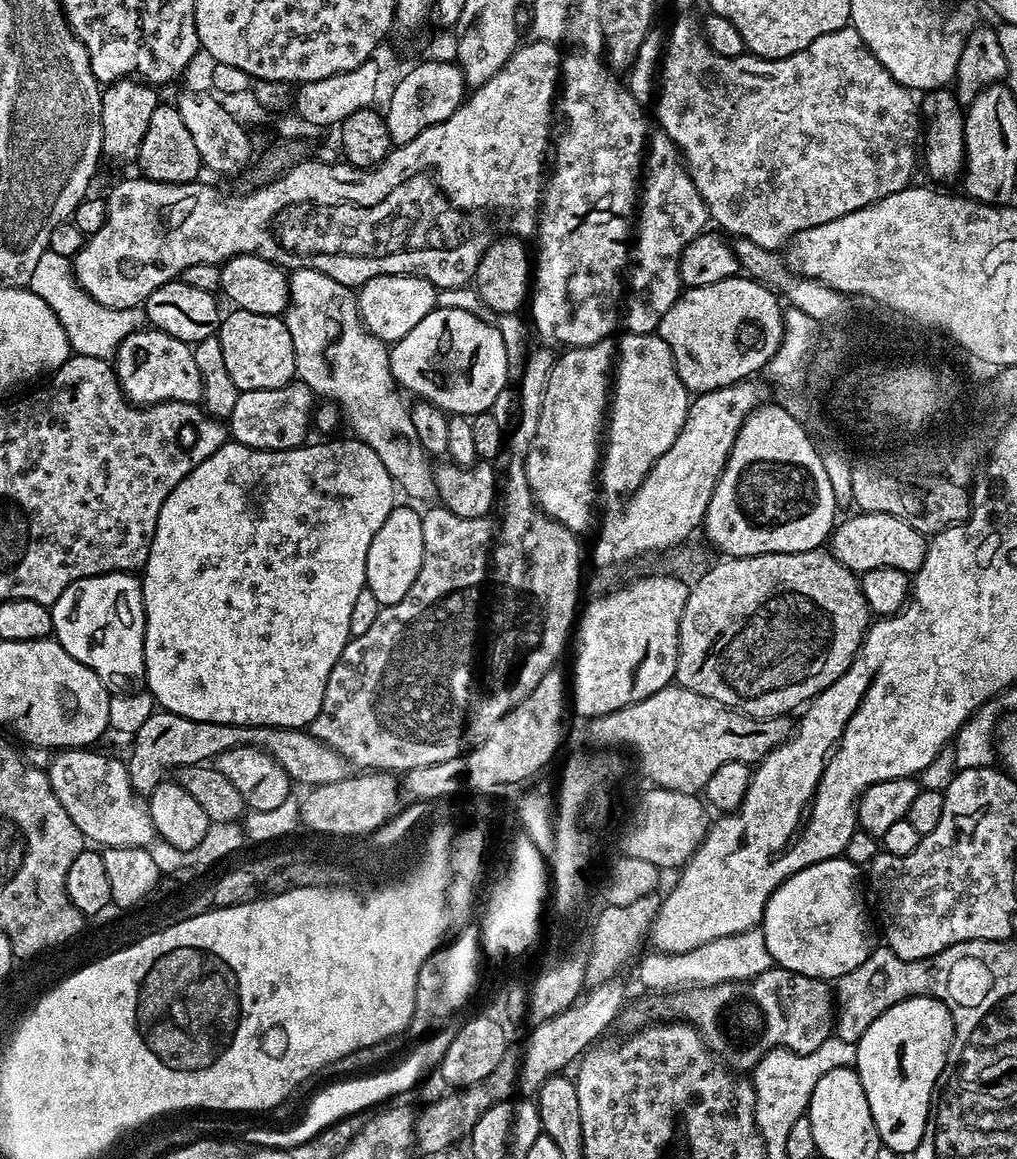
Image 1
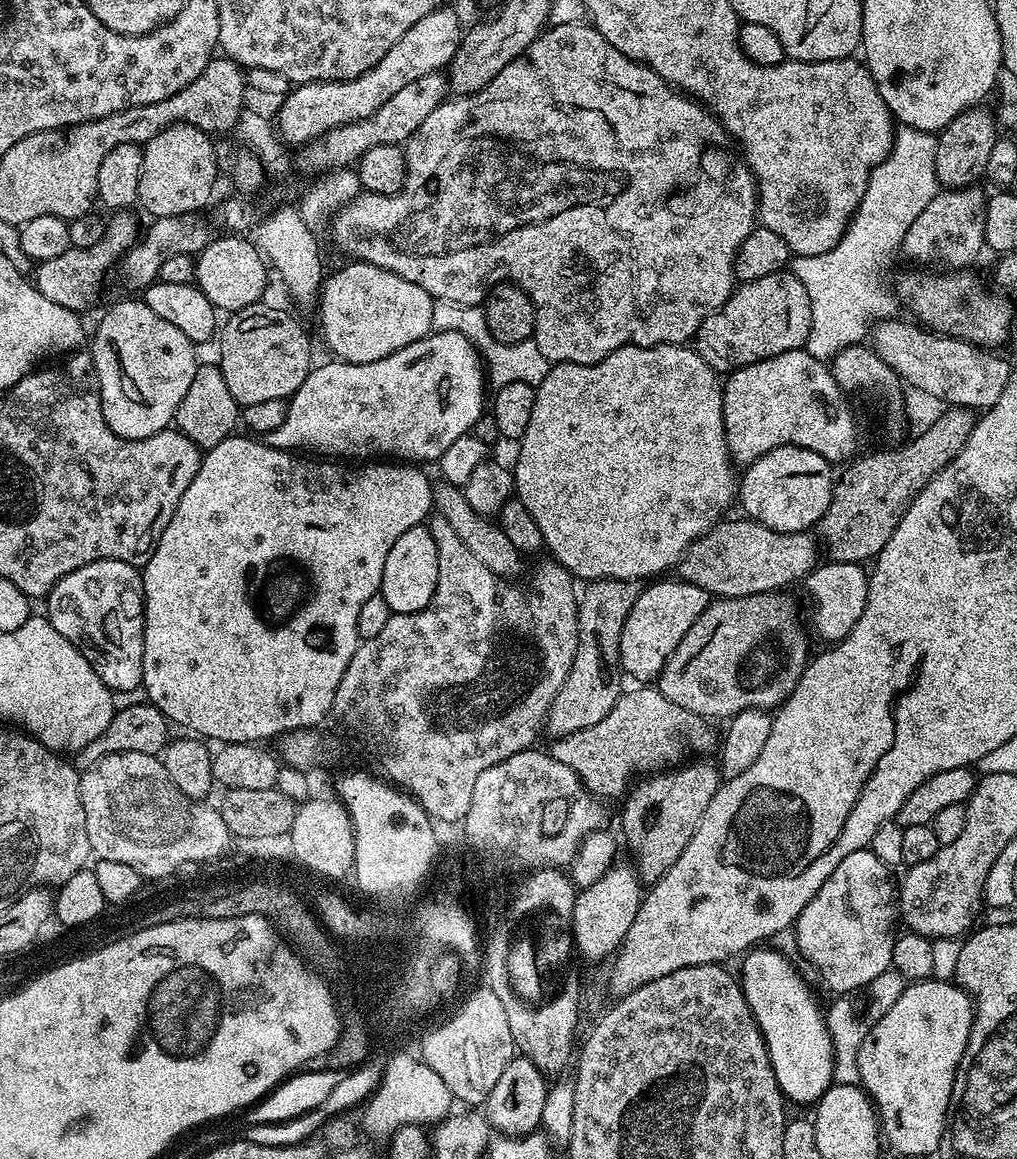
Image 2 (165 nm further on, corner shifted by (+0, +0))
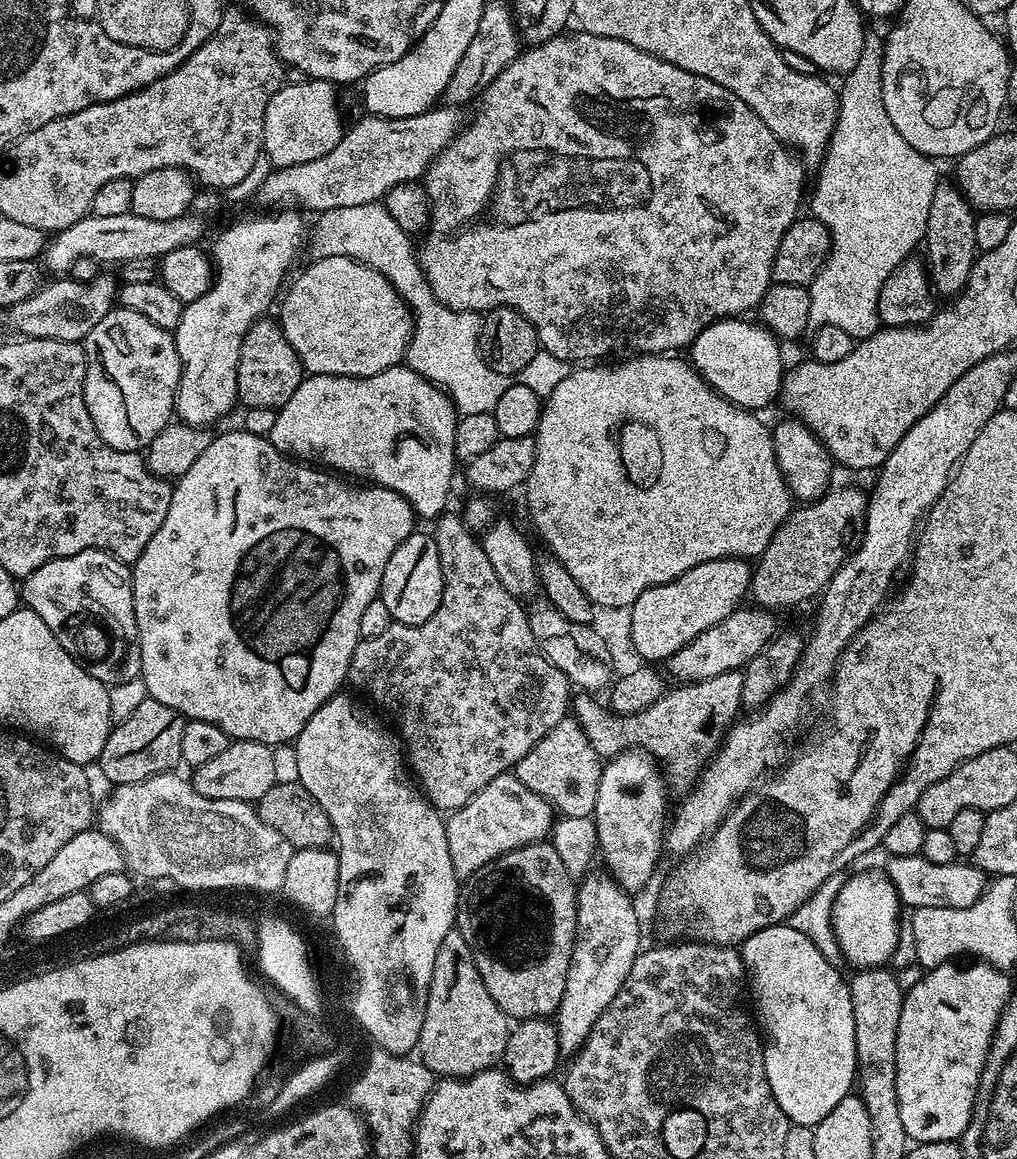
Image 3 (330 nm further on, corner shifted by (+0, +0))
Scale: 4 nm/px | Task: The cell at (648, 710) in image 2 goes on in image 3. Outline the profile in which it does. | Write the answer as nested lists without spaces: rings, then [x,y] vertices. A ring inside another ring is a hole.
[[[565,718],[536,743],[522,762],[516,764],[514,775],[534,794],[548,800],[560,816],[582,818],[592,816],[601,767],[601,757],[596,755],[580,723],[574,718]]]

